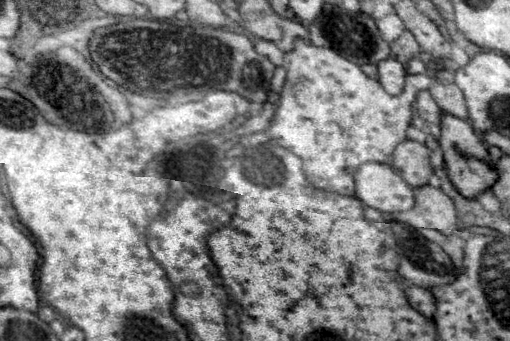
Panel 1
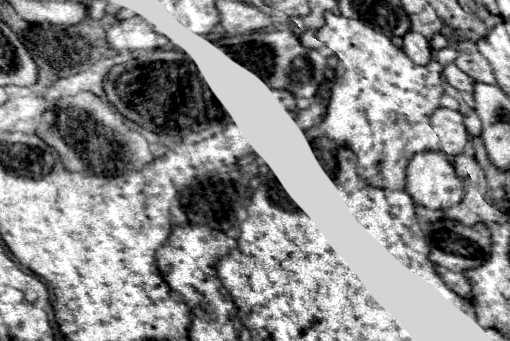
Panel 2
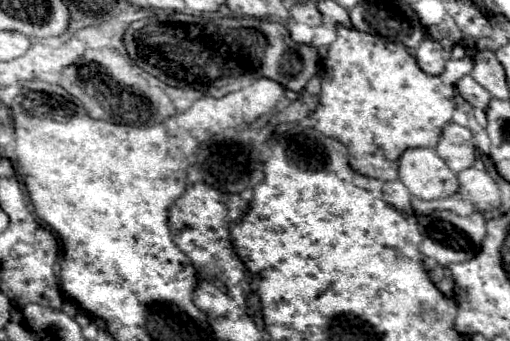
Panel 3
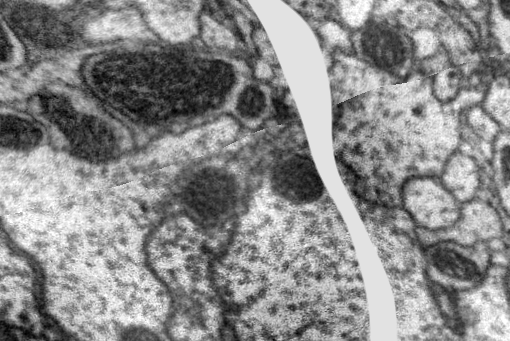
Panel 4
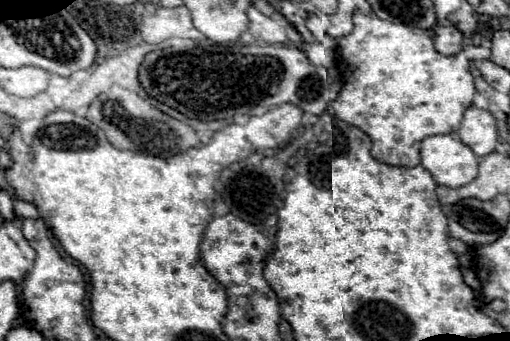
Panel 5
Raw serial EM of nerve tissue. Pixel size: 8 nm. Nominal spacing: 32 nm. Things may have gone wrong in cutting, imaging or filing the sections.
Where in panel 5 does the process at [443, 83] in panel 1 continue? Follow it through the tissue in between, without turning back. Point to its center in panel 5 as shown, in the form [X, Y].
[506, 52]

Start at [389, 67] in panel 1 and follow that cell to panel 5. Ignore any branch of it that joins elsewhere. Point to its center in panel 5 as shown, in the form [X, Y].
[449, 41]

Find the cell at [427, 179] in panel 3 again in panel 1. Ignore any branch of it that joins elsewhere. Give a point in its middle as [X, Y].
[377, 185]

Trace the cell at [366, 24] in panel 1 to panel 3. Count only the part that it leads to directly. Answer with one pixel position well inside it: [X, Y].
[394, 21]

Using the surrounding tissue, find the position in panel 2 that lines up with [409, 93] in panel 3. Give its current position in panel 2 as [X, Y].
[397, 81]

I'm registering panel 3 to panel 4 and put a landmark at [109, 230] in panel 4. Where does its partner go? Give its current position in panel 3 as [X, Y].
[133, 202]

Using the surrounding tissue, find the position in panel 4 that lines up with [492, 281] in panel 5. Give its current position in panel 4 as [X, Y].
[469, 326]

